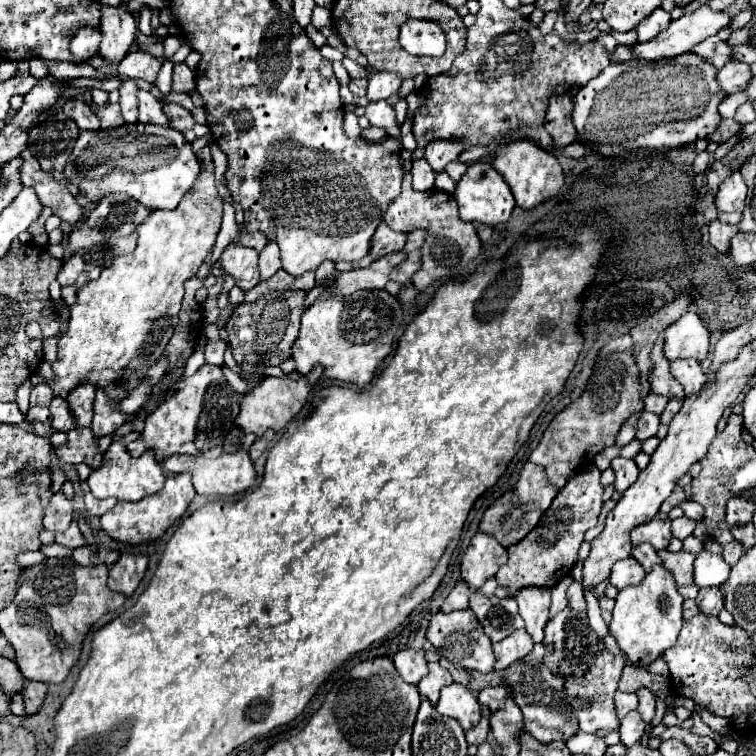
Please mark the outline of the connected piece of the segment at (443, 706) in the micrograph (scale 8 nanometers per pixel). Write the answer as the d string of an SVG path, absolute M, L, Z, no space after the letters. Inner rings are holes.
M452 682L452 684L442 688L440 702L438 702L436 710L444 716L456 718L462 724L464 730L478 724L480 722L480 712L482 712L476 694L472 694L472 690L464 688L458 682Z

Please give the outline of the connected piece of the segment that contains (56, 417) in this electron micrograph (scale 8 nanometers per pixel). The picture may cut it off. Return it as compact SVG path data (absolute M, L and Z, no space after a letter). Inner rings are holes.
M54 396L52 404L50 404L50 412L52 412L52 426L60 432L68 432L76 426L76 418L72 418L72 412L68 408L66 398Z

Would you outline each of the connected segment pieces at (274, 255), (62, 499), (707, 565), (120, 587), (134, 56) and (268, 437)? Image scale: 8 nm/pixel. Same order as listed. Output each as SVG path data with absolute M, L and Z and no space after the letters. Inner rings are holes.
M270 240L259 253L258 270L262 280L268 280L272 274L280 270L280 254L278 254L276 240Z
M54 492L44 512L44 528L52 532L64 532L72 522L72 504L62 492Z
M702 550L694 560L694 582L698 588L722 586L730 574L730 566L716 552Z
M124 552L120 560L110 568L108 576L108 588L122 592L122 594L132 594L142 580L144 572L148 566L148 556L146 554L128 554Z
M132 50L128 56L118 64L118 72L126 74L128 78L142 78L148 82L156 82L156 74L160 70L162 60L154 58L142 50Z
M268 430L262 438L256 438L256 442L254 442L254 444L250 446L250 450L248 450L248 452L250 452L250 458L252 458L252 460L258 460L260 454L262 454L262 452L268 448L268 444L272 442L272 438L274 438L274 430Z

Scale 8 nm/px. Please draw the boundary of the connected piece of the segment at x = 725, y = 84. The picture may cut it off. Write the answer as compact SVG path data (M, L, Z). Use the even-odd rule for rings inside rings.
M728 62L724 64L724 68L718 70L718 84L720 84L720 92L724 94L734 94L740 92L748 82L750 82L752 74L750 74L750 66L744 62Z

